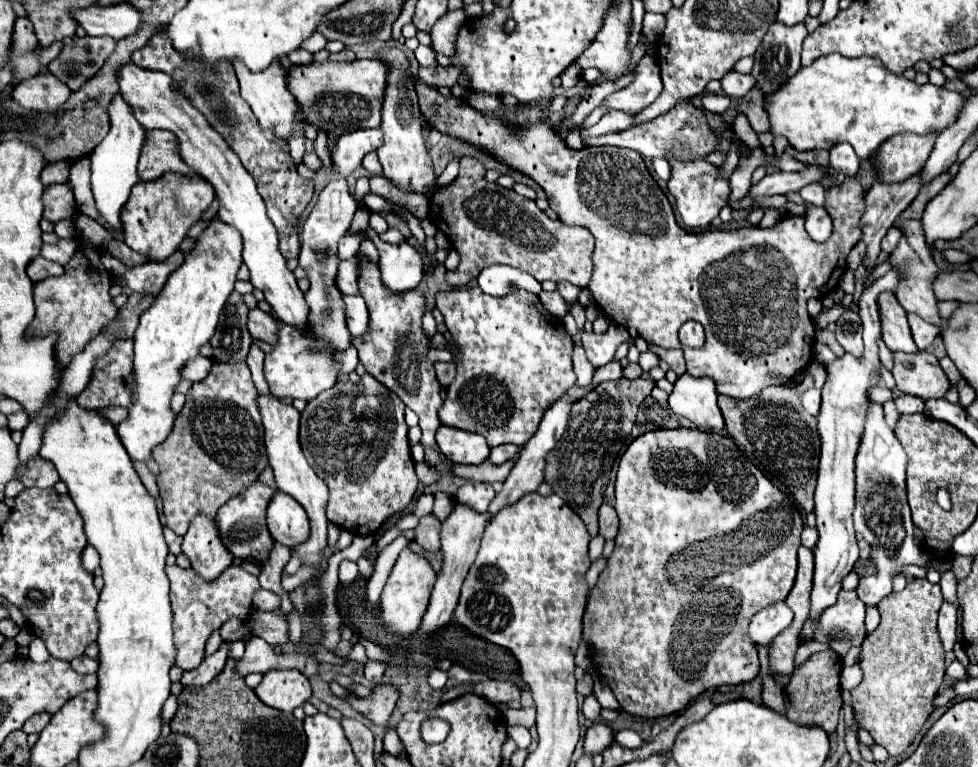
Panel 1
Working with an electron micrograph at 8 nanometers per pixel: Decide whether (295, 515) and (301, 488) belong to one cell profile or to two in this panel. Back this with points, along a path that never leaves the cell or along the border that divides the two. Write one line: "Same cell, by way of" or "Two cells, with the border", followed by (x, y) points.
Two cells, with the border (279, 491), (292, 496), (305, 509), (310, 524), (308, 538), (293, 549)

